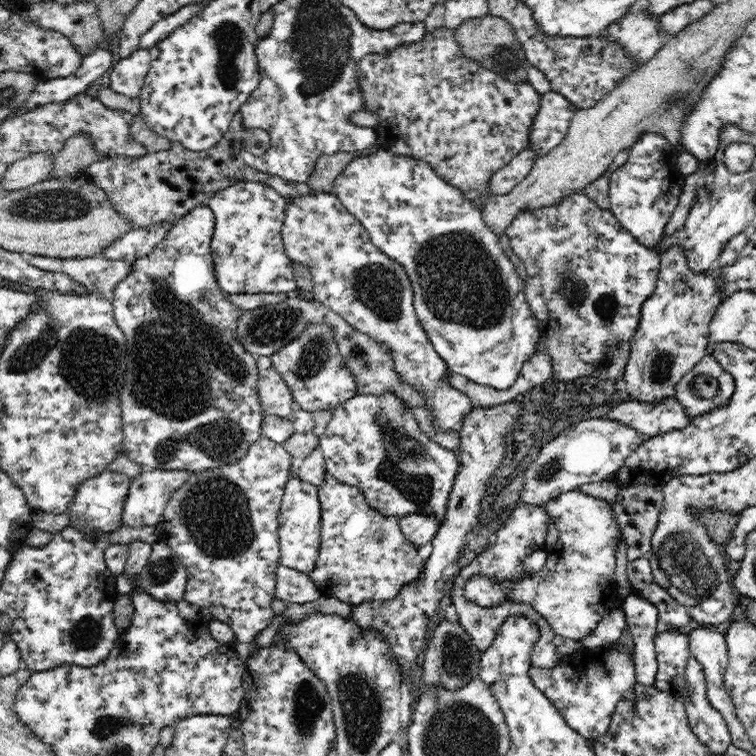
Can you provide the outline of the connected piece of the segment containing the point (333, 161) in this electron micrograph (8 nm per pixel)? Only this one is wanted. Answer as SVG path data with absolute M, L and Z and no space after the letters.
M368 148L368 150L360 150L360 152L340 152L337 154L324 154L316 161L314 172L308 180L308 186L312 192L328 192L333 191L334 182L343 172L344 168L352 162L352 160L369 156L379 152L379 148Z

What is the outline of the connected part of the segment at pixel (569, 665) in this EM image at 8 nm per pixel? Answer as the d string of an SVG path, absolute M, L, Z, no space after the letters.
M608 643L596 648L581 646L554 668L532 665L529 677L534 686L559 709L568 727L591 741L608 731L617 704L624 693L637 683L633 656L629 652L623 652L618 643Z

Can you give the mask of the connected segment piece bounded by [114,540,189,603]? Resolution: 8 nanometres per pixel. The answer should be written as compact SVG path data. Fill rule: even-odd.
M157 540L151 545L148 564L143 565L137 579L132 579L124 573L115 576L117 592L119 595L130 596L138 590L156 598L160 603L181 602L189 577L186 567L165 542Z

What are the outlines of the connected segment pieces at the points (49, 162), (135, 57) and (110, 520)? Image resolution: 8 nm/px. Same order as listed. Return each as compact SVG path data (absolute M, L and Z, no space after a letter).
M35 153L11 164L2 175L2 190L12 191L29 188L50 179L56 155Z
M143 48L136 49L126 58L122 57L110 70L109 88L128 98L139 98L151 60L150 51Z
M109 470L103 471L99 475L93 476L92 478L84 480L82 484L76 489L76 492L74 493L74 496L72 497L72 500L70 501L70 504L68 505L67 512L69 514L70 520L69 524L71 524L74 528L77 528L80 532L85 532L90 538L92 538L94 541L99 541L96 539L96 536L98 534L108 534L108 532L114 532L118 530L122 526L122 510L124 510L124 502L126 502L126 496L128 496L128 488L130 488L130 482L131 479L127 474L124 473L114 473Z

